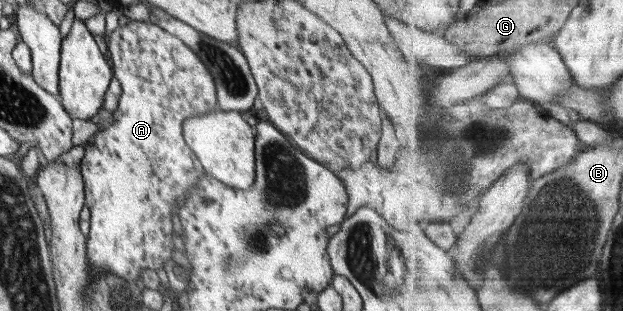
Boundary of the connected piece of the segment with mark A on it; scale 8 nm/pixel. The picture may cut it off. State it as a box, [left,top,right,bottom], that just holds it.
[81,21,219,282]

